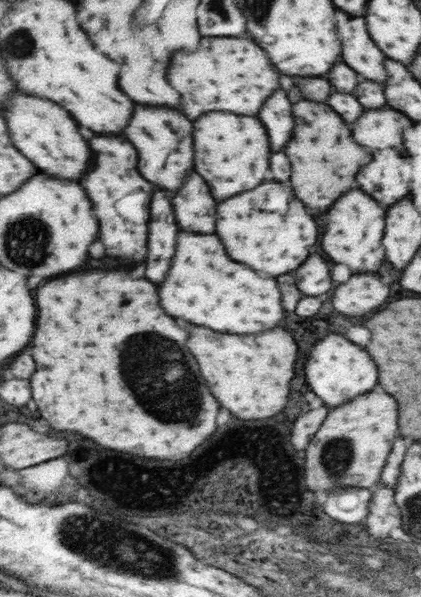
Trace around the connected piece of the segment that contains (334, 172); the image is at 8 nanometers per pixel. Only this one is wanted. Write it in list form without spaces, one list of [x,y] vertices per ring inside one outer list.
[[[301,100],[291,106],[291,112],[295,138],[285,144],[285,154],[291,164],[291,188],[299,194],[301,202],[307,202],[307,208],[325,212],[343,192],[357,186],[355,174],[371,162],[371,156],[351,140],[347,124],[327,104]]]

